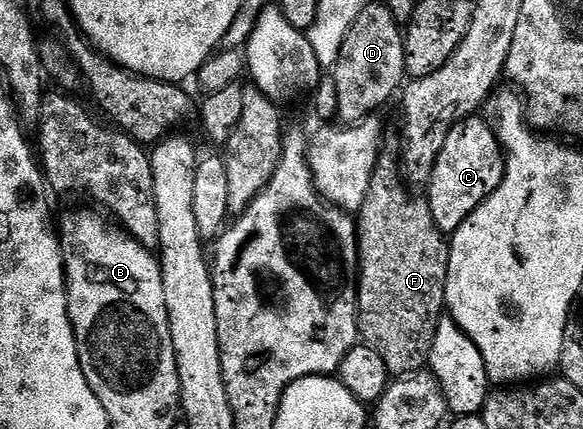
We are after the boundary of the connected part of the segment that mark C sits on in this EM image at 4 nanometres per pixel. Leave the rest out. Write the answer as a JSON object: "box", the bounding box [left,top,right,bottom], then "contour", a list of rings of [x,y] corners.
{"box":[427,117,505,236],"contour":[[[484,117],[465,118],[455,124],[447,136],[447,144],[443,144],[443,152],[439,152],[439,160],[435,160],[435,168],[427,183],[427,201],[442,234],[452,236],[463,220],[491,197],[503,179],[505,152]]]}

